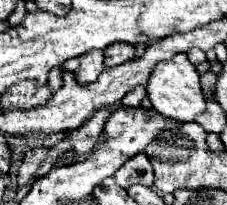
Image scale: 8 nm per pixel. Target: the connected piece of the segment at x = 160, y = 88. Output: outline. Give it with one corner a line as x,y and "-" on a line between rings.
176,54
170,60
158,62
158,66
154,66
148,84
146,84
146,92
148,98
154,106
154,110
158,110
164,116
170,118
180,118
184,122
192,122
198,114
202,114
206,110
206,100
200,88
200,76
194,68
194,64
186,58
186,54

